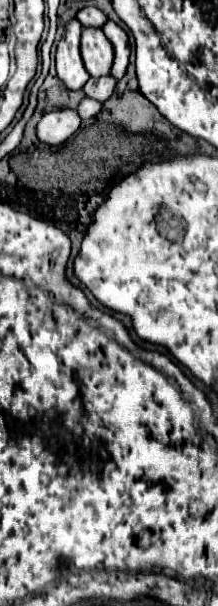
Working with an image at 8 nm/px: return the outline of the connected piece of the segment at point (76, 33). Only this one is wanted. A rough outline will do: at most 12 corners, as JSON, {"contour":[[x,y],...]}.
{"contour":[[81,22],[65,26],[55,54],[57,76],[81,90],[89,74],[81,58]]}

